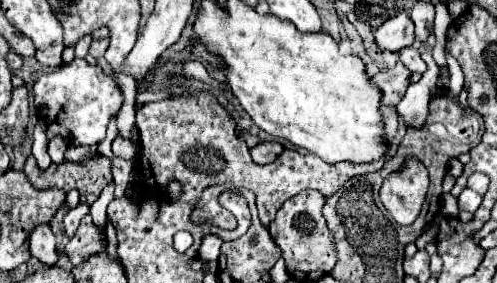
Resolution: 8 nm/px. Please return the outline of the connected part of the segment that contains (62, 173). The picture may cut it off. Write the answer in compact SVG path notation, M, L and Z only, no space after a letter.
M31 154L31 156L25 160L25 166L23 166L23 174L27 176L27 180L29 180L37 190L59 188L61 192L69 192L69 190L75 188L75 190L79 190L79 196L81 196L81 202L83 202L83 204L93 204L93 202L99 198L101 190L103 190L105 186L113 184L113 174L111 174L111 170L113 170L113 164L111 164L111 160L109 160L107 156L103 156L103 154L93 154L93 156L91 156L89 160L85 160L85 162L67 162L67 160L63 160L61 164L51 162L51 166L49 166L47 170L41 170L41 168L37 166L35 156Z

